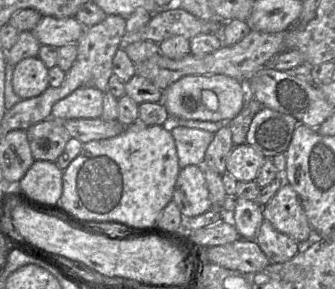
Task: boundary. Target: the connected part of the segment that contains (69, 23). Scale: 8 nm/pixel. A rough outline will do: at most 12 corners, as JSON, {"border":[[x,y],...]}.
{"border":[[44,16],[31,32],[41,45],[77,43],[74,17]]}

